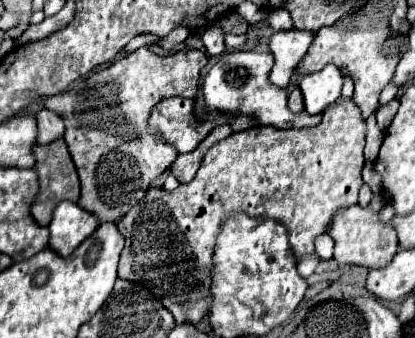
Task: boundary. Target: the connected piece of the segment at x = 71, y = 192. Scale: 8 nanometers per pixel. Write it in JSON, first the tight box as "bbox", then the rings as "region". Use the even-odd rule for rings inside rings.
{"bbox":[32,137,80,227],"region":[[[60,137],[58,141],[52,141],[50,145],[34,145],[32,149],[34,157],[36,157],[36,165],[34,165],[34,171],[38,173],[38,179],[40,179],[40,189],[38,189],[38,195],[32,203],[32,217],[36,219],[38,225],[46,227],[50,223],[50,217],[52,217],[52,211],[54,207],[60,203],[60,201],[72,201],[76,203],[78,197],[80,197],[80,183],[78,183],[78,175],[76,175],[76,169],[74,169],[74,163],[72,159],[68,159],[68,147],[64,143],[64,139]],[[46,205],[48,205],[48,213],[46,213]]]}

